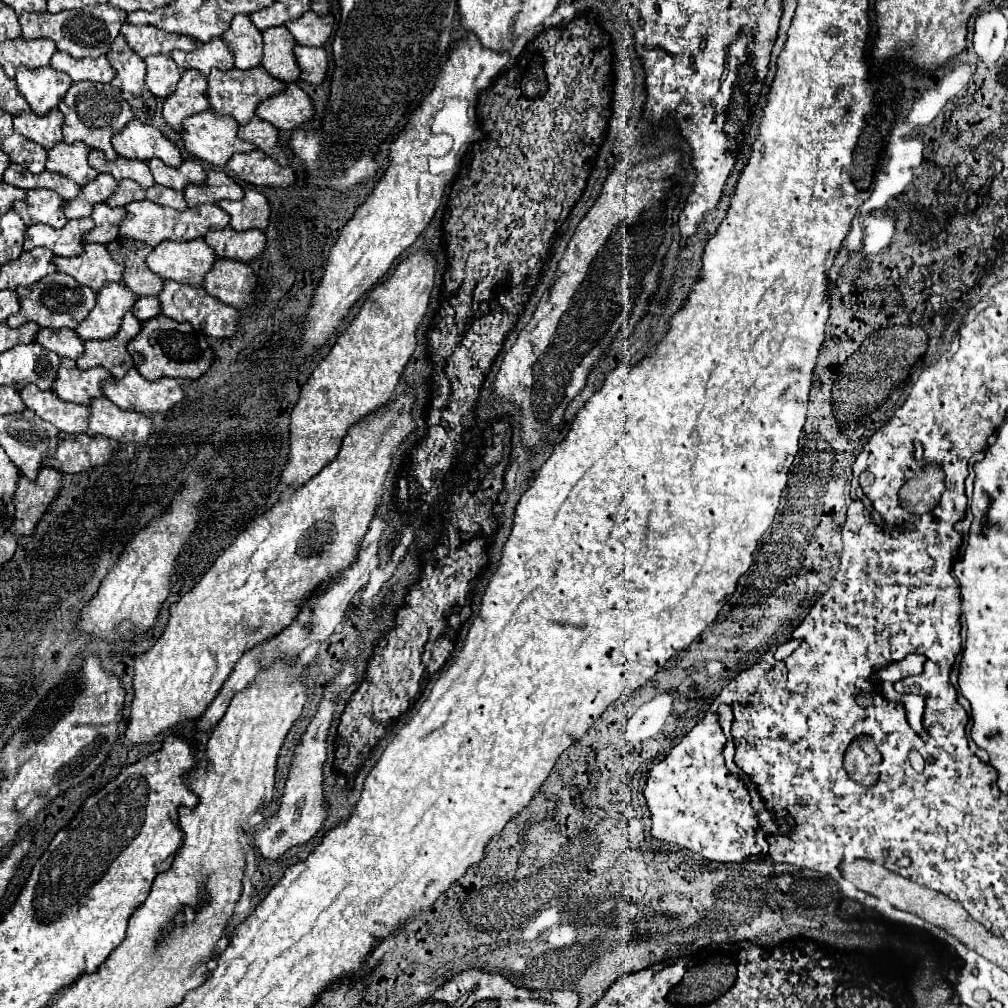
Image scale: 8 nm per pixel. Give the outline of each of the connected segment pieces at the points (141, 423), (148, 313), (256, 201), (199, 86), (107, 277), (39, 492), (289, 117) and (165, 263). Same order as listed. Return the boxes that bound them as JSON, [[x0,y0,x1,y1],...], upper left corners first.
[[88,397,150,443],[132,297,160,319],[216,189,270,231],[162,69,206,131],[54,245,122,291],[10,467,62,537],[256,81,312,131],[146,237,216,285]]

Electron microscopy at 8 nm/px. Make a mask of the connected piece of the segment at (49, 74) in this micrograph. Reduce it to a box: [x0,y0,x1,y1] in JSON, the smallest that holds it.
[16,67,72,115]

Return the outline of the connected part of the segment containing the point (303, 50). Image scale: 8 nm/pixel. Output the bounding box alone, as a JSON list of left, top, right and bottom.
[294,47,328,83]

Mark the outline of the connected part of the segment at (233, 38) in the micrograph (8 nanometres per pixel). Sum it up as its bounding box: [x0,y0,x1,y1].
[222,15,262,69]

